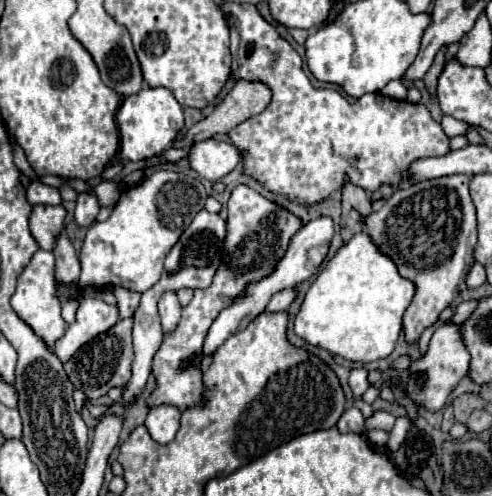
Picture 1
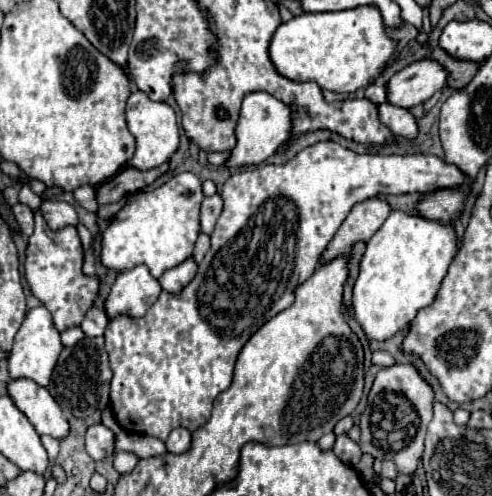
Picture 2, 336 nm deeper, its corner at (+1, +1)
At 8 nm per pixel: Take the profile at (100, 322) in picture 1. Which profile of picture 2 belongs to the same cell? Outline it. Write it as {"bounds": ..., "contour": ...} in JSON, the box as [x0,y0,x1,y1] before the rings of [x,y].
{"bounds":[105,265,163,319],"contour":[[[137,265],[129,271],[119,273],[105,309],[109,319],[117,317],[119,313],[127,313],[131,317],[143,317],[143,313],[157,301],[163,287],[159,281],[149,273],[145,265]]]}

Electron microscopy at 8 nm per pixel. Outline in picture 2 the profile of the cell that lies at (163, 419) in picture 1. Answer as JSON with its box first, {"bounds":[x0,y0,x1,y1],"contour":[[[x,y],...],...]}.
{"bounds":[165,427,191,453],"contour":[[[183,427],[173,429],[169,439],[165,441],[165,445],[167,445],[169,453],[185,453],[191,447],[191,433]]]}

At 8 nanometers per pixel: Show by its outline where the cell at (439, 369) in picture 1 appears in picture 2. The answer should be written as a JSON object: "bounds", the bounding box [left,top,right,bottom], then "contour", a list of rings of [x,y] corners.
{"bounds":[359,365,433,473],"contour":[[[393,365],[377,373],[369,391],[367,409],[361,413],[359,447],[373,459],[391,459],[399,473],[415,473],[421,453],[427,425],[433,417],[433,389],[423,381],[413,365]]]}

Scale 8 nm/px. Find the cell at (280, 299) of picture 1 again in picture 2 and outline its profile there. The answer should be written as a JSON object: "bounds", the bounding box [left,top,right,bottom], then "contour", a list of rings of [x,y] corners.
{"bounds":[321,197,391,261],"contour":[[[371,197],[357,203],[347,215],[347,219],[343,221],[343,225],[339,227],[339,231],[335,233],[321,261],[331,261],[343,255],[357,241],[367,243],[373,237],[373,233],[377,233],[377,229],[385,223],[389,213],[391,213],[389,203],[379,197]]]}

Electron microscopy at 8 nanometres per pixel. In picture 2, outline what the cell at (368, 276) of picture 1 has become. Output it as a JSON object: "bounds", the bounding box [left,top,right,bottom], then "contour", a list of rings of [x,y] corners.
{"bounds":[353,211,457,341],"contour":[[[391,211],[383,227],[367,243],[353,289],[355,319],[365,335],[375,341],[385,341],[407,329],[417,311],[435,301],[455,253],[457,235],[453,223],[441,223],[405,211]]]}

